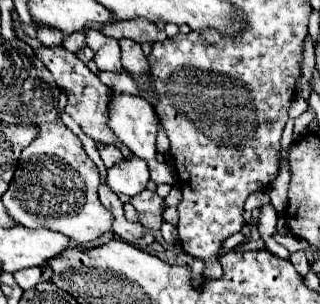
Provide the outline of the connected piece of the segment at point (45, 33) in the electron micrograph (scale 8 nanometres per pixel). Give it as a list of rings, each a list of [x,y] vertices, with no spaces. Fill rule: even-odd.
[[[37,26],[37,40],[41,42],[41,44],[45,44],[45,46],[51,46],[51,40],[63,40],[63,34],[57,30],[49,30],[47,26]]]

